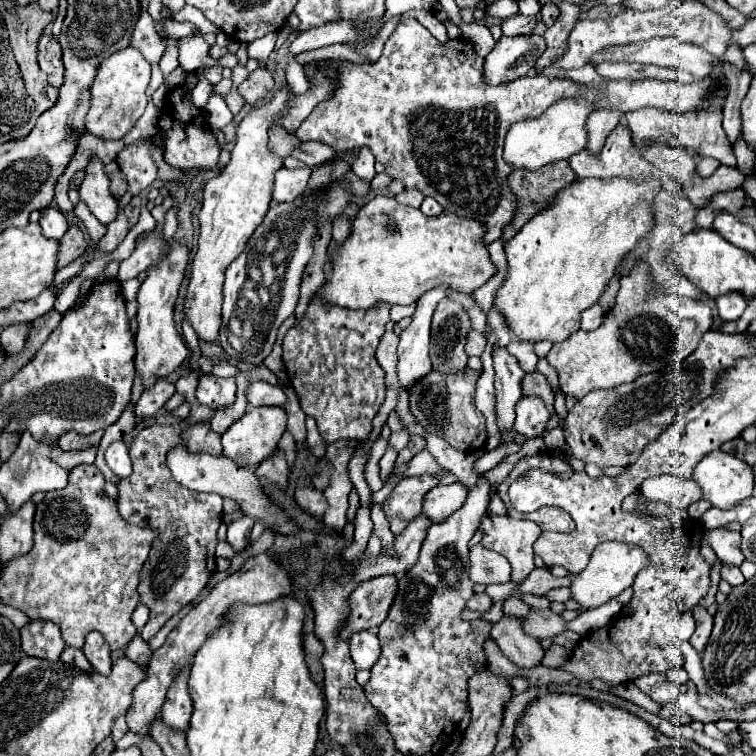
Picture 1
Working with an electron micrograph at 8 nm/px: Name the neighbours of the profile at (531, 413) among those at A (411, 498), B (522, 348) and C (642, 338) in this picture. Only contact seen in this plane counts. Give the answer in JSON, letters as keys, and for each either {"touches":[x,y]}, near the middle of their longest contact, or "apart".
{"A":"apart","B":"apart","C":"apart"}

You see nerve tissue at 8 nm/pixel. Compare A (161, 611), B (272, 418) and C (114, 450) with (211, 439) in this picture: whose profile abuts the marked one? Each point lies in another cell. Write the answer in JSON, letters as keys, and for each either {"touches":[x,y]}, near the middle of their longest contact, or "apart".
{"A":{"touches":[188,426]},"B":{"touches":[221,445]},"C":"apart"}

